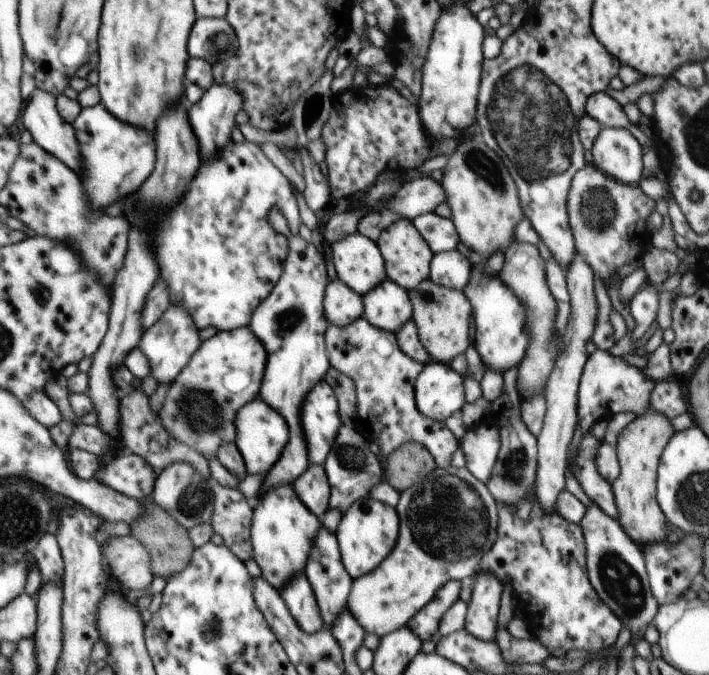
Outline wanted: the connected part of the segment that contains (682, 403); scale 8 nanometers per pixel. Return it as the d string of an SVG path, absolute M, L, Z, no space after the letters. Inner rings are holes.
M677 380L658 381L652 391L649 408L665 414L669 419L689 412L688 397L684 395L684 390Z

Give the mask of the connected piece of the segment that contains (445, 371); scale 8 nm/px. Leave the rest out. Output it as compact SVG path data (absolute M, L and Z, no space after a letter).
M430 360L415 380L418 410L427 417L445 421L467 403L463 377L449 363Z

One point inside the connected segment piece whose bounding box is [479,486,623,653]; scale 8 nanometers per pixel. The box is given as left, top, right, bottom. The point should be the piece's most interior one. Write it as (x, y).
(542, 557)

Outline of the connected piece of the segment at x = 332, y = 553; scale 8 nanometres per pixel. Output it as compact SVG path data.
M322 526L309 552L305 572L314 596L320 606L320 614L326 629L330 630L334 621L344 612L349 592L352 590L353 578L347 573L341 561L341 552L337 536Z

